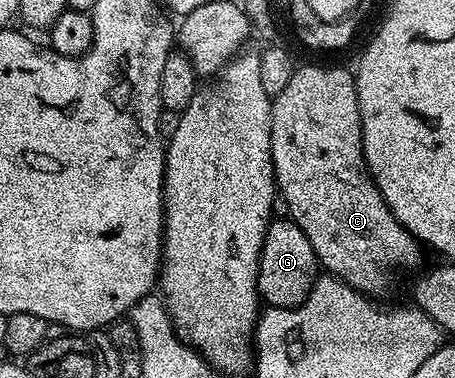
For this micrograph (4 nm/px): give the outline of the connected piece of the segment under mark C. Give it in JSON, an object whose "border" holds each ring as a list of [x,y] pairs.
{"border":[[[319,64],[296,67],[289,86],[271,102],[271,161],[275,167],[278,195],[287,203],[286,215],[309,238],[313,254],[330,275],[372,298],[391,284],[391,275],[402,268],[415,268],[424,249],[415,235],[397,222],[375,185],[363,157],[363,127],[355,77],[343,68],[322,68]]]}

